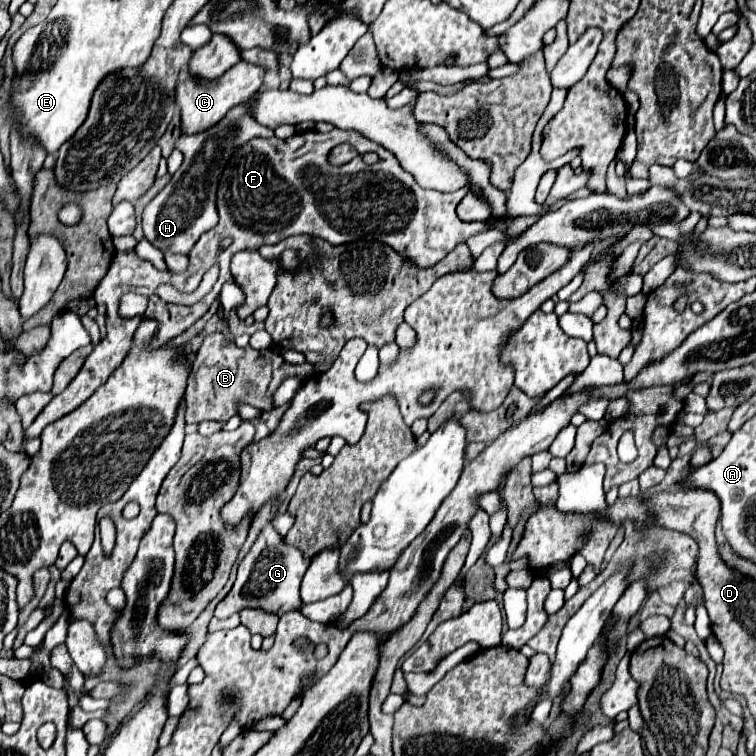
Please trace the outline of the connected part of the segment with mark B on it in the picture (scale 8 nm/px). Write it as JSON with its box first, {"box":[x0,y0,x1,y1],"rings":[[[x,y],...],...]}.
{"box":[186,333,312,423],"rings":[[[222,333],[206,335],[198,355],[194,371],[188,377],[186,387],[186,423],[202,421],[228,421],[236,413],[236,403],[250,403],[260,411],[272,409],[272,393],[290,375],[312,375],[312,365],[290,365],[282,355],[272,349],[252,349],[236,347],[232,341],[224,339]]]}

